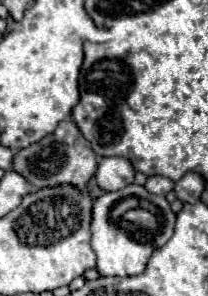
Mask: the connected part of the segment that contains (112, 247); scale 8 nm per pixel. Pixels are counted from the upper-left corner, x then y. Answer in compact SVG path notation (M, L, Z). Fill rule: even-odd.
M137 184L125 186L125 188L117 190L117 192L105 192L103 196L99 196L99 198L95 200L93 218L91 218L91 248L93 248L95 254L97 254L97 266L95 266L95 268L97 268L99 276L135 276L135 274L141 274L141 272L145 270L145 266L147 266L149 256L153 254L153 248L163 246L165 240L169 240L169 236L173 234L173 232L171 232L171 230L173 230L173 218L175 218L175 214L171 212L169 202L165 200L165 196L155 196L155 194L147 192L143 186L137 186ZM127 196L137 196L137 198L149 200L151 204L155 204L155 206L159 206L159 208L163 210L167 224L165 224L165 230L163 230L161 234L157 234L155 246L153 246L153 242L143 244L143 242L133 240L125 230L121 230L119 226L115 226L115 224L109 222L109 210L113 208L113 204L115 204L117 200L127 198Z

